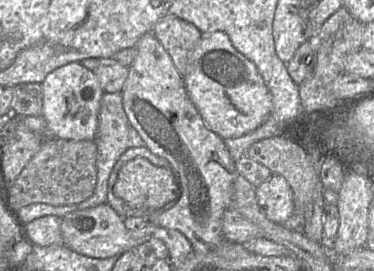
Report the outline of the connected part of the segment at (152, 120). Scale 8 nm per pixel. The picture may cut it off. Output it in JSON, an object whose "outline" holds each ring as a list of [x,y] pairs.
{"outline":[[[154,33],[144,34],[135,48],[137,54],[128,67],[128,77],[121,91],[124,110],[146,147],[169,163],[177,177],[180,195],[164,210],[137,207],[127,211],[126,217],[147,218],[157,226],[178,230],[189,240],[192,251],[207,253],[225,239],[222,217],[232,199],[237,173],[235,160],[224,140],[205,124],[188,96],[183,77]]]}

